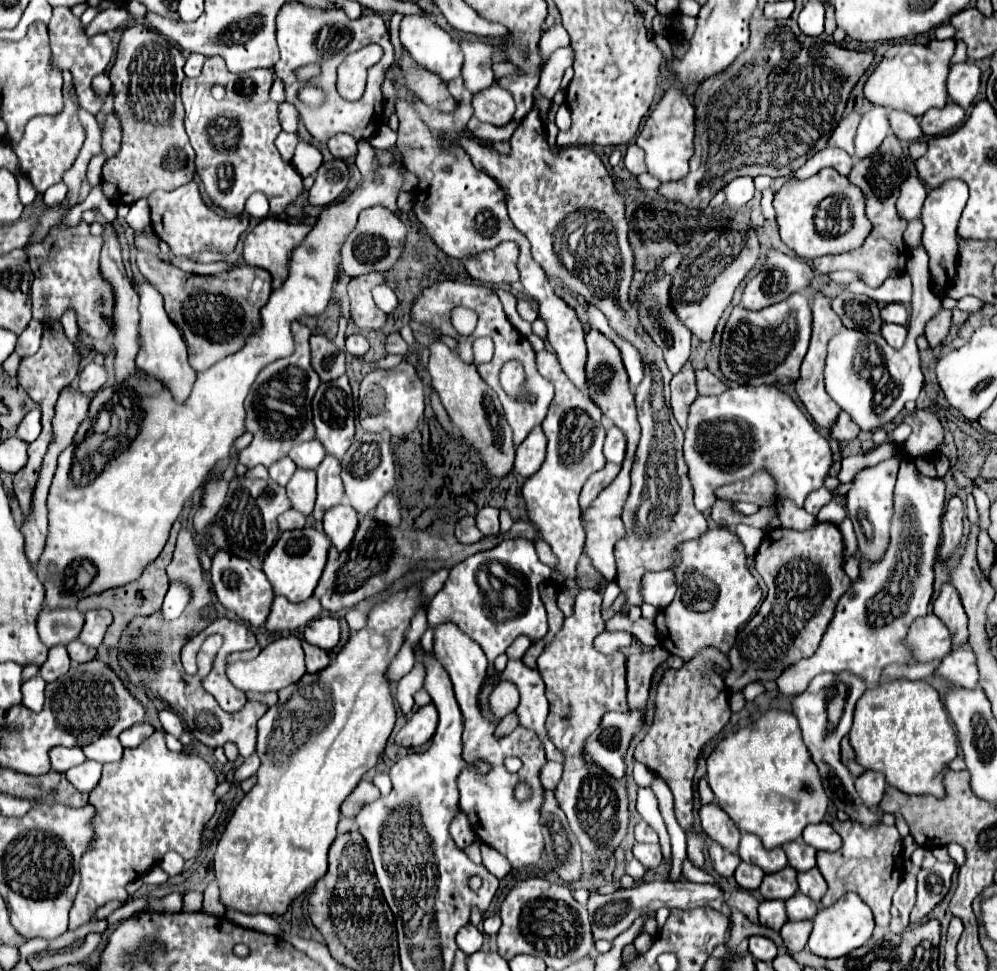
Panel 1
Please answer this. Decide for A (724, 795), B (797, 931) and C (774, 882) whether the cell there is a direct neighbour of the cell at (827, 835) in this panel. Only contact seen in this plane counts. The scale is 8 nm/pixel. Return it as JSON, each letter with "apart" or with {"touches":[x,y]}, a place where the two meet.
{"A":{"touches":[810,824]},"B":"apart","C":"apart"}

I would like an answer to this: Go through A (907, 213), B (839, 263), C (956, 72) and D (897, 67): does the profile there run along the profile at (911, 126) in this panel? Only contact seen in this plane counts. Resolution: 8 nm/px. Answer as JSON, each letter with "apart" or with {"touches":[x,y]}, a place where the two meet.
{"A":"apart","B":{"touches":[898,137]},"C":"apart","D":{"touches":[904,111]}}

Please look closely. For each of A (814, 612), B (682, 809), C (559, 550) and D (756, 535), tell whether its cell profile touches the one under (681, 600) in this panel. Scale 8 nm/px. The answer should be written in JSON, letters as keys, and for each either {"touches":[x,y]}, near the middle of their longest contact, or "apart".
{"A":{"touches":[743,626]},"B":{"touches":[705,648]},"C":"apart","D":{"touches":[740,541]}}

